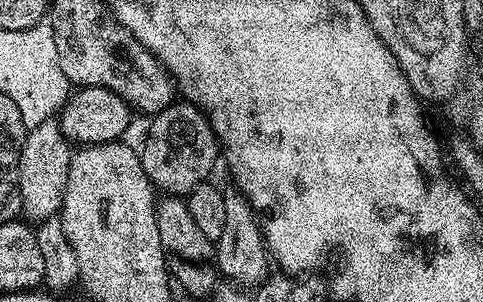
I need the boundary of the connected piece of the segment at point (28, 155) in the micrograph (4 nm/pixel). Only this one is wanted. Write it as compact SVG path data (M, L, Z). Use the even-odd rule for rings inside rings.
M56 120L44 121L39 123L39 127L26 132L17 178L21 192L21 213L30 222L42 223L60 214L63 195L67 191L67 171L71 167L72 158L71 142L63 135L60 124Z

